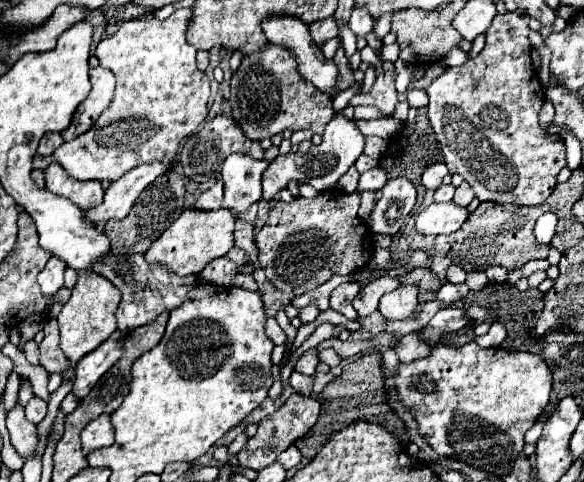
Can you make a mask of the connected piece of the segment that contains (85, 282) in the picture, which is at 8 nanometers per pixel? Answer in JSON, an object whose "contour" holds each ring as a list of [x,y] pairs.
{"contour":[[[79,272],[79,280],[71,292],[71,300],[63,306],[61,314],[57,316],[61,332],[61,350],[73,364],[77,364],[77,360],[95,350],[117,330],[115,312],[119,302],[121,302],[121,292],[107,278],[103,278],[101,274]]]}

